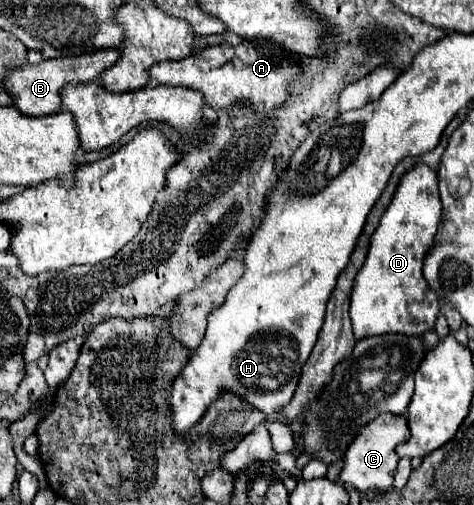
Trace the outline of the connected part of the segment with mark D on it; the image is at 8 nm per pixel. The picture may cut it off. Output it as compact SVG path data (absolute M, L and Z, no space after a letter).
M417 163L411 171L407 171L401 177L399 187L391 199L391 205L385 209L381 223L371 237L365 265L355 277L355 285L350 295L349 315L353 335L357 341L371 335L383 335L383 333L423 335L425 331L433 329L439 313L439 303L437 303L437 295L433 293L433 289L429 289L423 277L423 259L429 247L433 245L433 237L437 233L439 223L441 223L441 201L437 189L437 173L431 171L425 163Z

